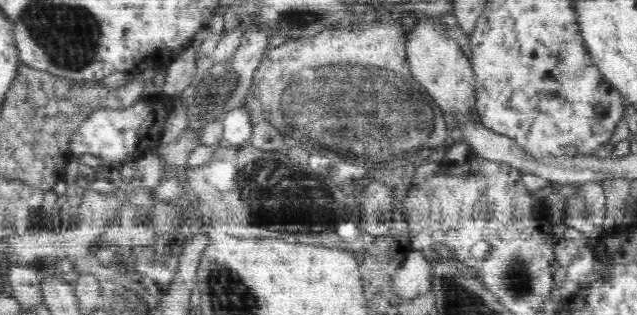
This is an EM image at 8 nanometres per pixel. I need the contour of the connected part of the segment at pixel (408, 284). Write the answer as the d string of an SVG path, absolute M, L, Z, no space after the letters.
M409 251L392 281L396 292L402 297L411 298L427 293L432 287L433 259L429 251Z

